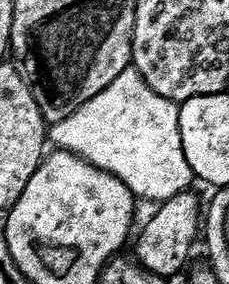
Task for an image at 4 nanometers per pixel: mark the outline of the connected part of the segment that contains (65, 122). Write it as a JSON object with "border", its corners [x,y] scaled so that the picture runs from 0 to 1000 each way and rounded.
{"border":[[[563,236],[533,250],[533,264],[515,264],[515,278],[498,278],[498,292],[445,306],[428,335],[288,405],[288,419],[223,430],[201,482],[240,521],[362,553],[502,616],[533,644],[550,644],[581,697],[633,694],[659,715],[694,715],[808,676],[834,655],[821,648],[847,637],[838,592],[830,574],[812,574],[812,546],[795,532],[795,475],[777,461],[782,401],[773,359],[690,335],[690,320],[655,310],[594,243]]]}

